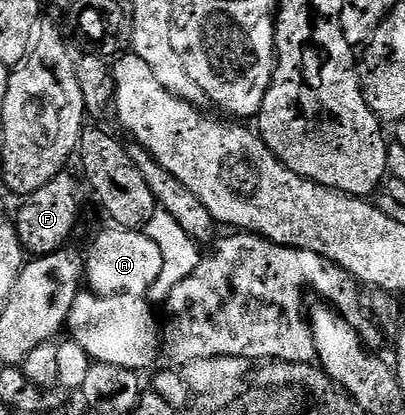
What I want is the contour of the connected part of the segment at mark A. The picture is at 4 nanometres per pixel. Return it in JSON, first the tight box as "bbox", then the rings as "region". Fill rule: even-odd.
{"bbox":[84,226,160,298],"region":[[[110,226],[107,229],[107,232],[102,232],[95,238],[94,245],[90,248],[90,257],[87,255],[84,260],[84,280],[89,291],[102,298],[145,297],[160,274],[158,268],[160,251],[156,248],[155,242],[152,242],[142,230],[117,226]]]}

